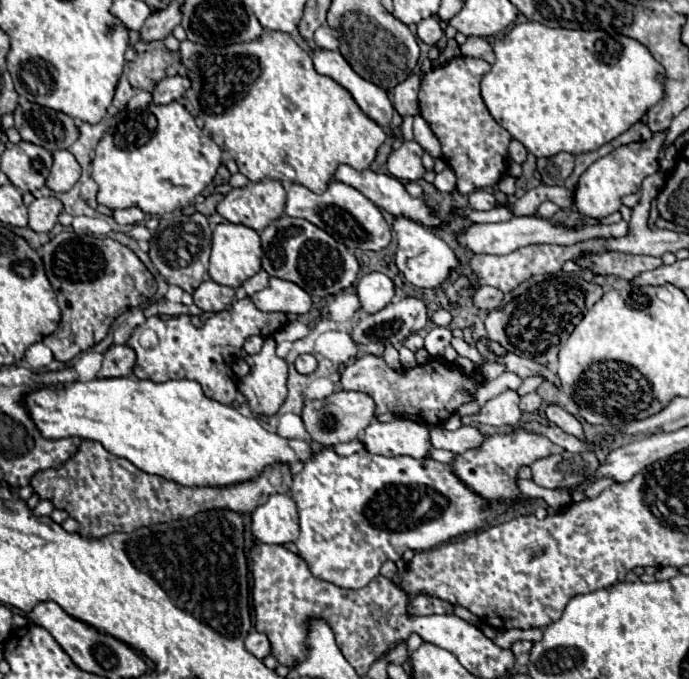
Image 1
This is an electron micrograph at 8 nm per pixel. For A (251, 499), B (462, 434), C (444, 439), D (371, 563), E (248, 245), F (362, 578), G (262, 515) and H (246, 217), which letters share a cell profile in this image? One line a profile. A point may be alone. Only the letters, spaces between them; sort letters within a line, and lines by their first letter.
A
B C
D F
E
G
H

